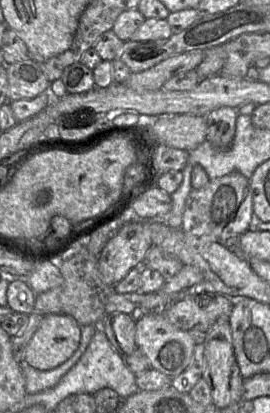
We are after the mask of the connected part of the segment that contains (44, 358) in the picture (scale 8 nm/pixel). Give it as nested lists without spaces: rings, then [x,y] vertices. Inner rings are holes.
[[[48,314],[25,348],[23,362],[37,370],[52,370],[77,350],[81,329],[76,320],[64,314]]]

